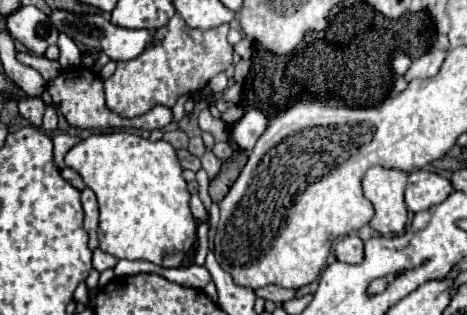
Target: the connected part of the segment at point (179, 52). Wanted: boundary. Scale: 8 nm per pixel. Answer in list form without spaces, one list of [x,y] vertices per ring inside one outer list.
[[[172,16],[166,26],[152,34],[150,46],[134,60],[118,62],[116,72],[104,80],[106,108],[134,118],[150,112],[156,104],[172,108],[184,94],[200,92],[212,76],[224,72],[232,64],[232,46],[226,40],[228,30],[202,32],[190,28],[180,16]]]

